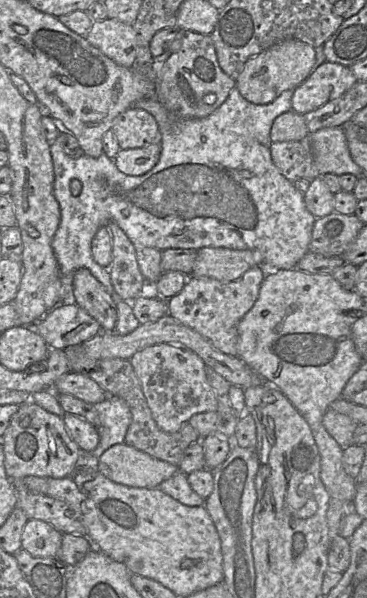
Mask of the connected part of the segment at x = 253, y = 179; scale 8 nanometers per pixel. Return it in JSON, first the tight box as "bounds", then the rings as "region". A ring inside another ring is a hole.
{"bounds":[50,87,316,335],"region":[[[234,87],[224,103],[218,107],[212,114],[205,118],[179,118],[171,114],[166,110],[160,102],[155,98],[145,98],[136,102],[133,106],[135,108],[140,108],[151,113],[159,128],[159,141],[161,145],[160,158],[157,164],[147,173],[140,176],[129,176],[118,170],[114,161],[108,158],[104,153],[99,157],[93,158],[86,155],[82,155],[76,160],[71,159],[63,150],[61,145],[61,138],[59,136],[50,143],[50,153],[52,157],[53,170],[54,170],[54,184],[53,193],[60,207],[60,224],[52,240],[52,249],[56,257],[58,268],[59,268],[59,278],[61,282],[60,290],[60,303],[59,304],[75,304],[75,298],[73,294],[73,278],[74,274],[78,269],[86,268],[90,273],[100,282],[104,287],[106,292],[112,297],[117,308],[117,322],[114,329],[114,333],[117,335],[126,335],[134,331],[139,326],[139,322],[133,314],[132,302],[127,302],[120,300],[113,289],[110,274],[108,269],[101,267],[97,264],[91,253],[91,242],[99,228],[104,227],[108,222],[115,222],[119,228],[125,233],[128,239],[135,247],[149,247],[160,251],[167,249],[190,249],[198,251],[201,248],[228,248],[233,250],[251,250],[254,252],[259,252],[262,256],[262,264],[260,267],[265,271],[265,276],[268,272],[272,270],[279,269],[293,269],[296,268],[297,263],[309,252],[309,244],[311,240],[312,229],[316,218],[307,210],[304,202],[304,194],[298,191],[293,182],[285,178],[280,170],[274,165],[271,158],[271,139],[270,131],[272,124],[275,119],[281,114],[292,110],[292,96],[294,89],[287,90],[283,92],[278,98],[269,104],[257,105],[247,101],[239,92],[239,90]],[[72,180],[78,180],[81,183],[81,191],[78,196],[73,196],[70,192],[70,183]]]}

